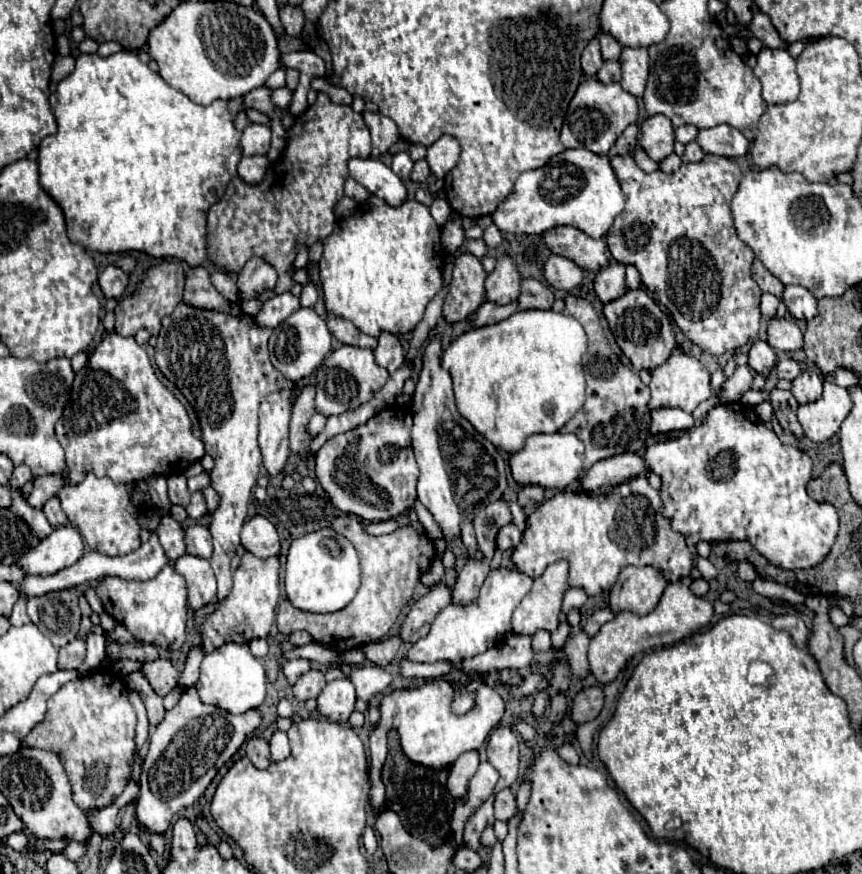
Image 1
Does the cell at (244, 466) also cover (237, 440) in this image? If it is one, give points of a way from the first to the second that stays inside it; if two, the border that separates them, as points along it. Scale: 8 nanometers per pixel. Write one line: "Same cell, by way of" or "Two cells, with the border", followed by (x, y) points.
Same cell, by way of (240, 466)

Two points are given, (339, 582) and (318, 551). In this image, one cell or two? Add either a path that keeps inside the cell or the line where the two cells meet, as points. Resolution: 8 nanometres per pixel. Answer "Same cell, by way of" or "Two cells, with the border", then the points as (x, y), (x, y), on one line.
Same cell, by way of (335, 564)

